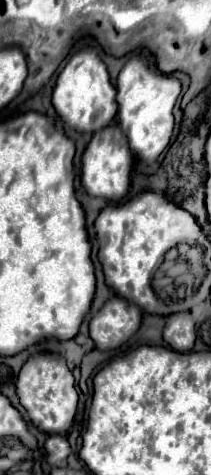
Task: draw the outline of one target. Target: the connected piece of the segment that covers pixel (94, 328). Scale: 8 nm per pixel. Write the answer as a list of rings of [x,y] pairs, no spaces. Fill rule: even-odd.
[[[111,298],[91,320],[89,334],[101,352],[121,348],[141,326],[141,310],[125,298]]]

